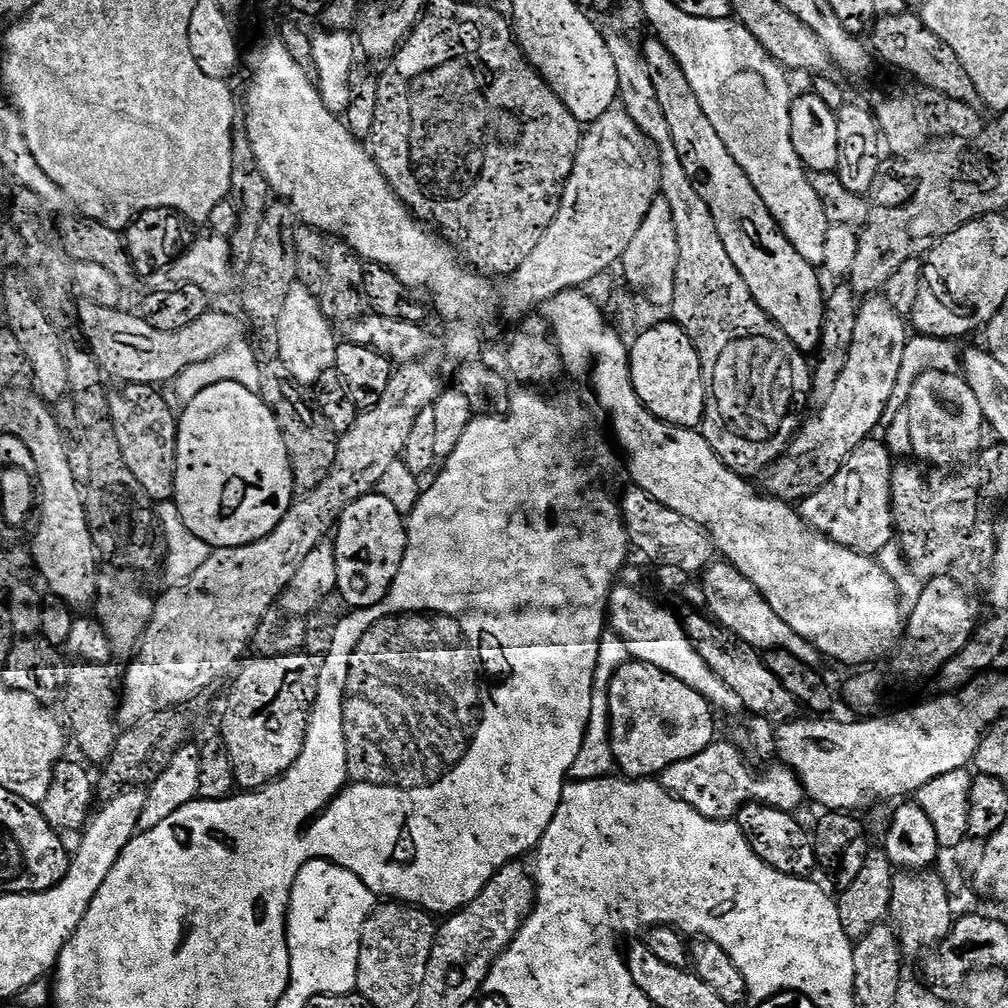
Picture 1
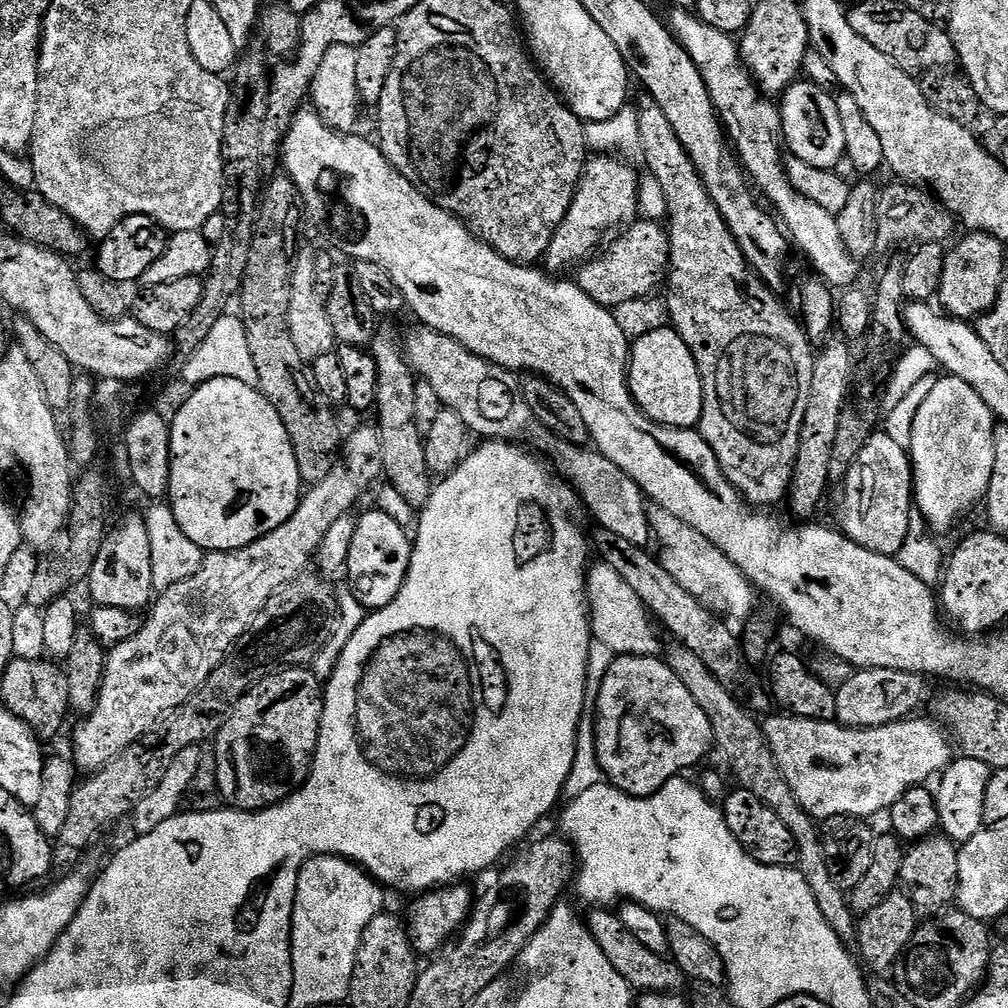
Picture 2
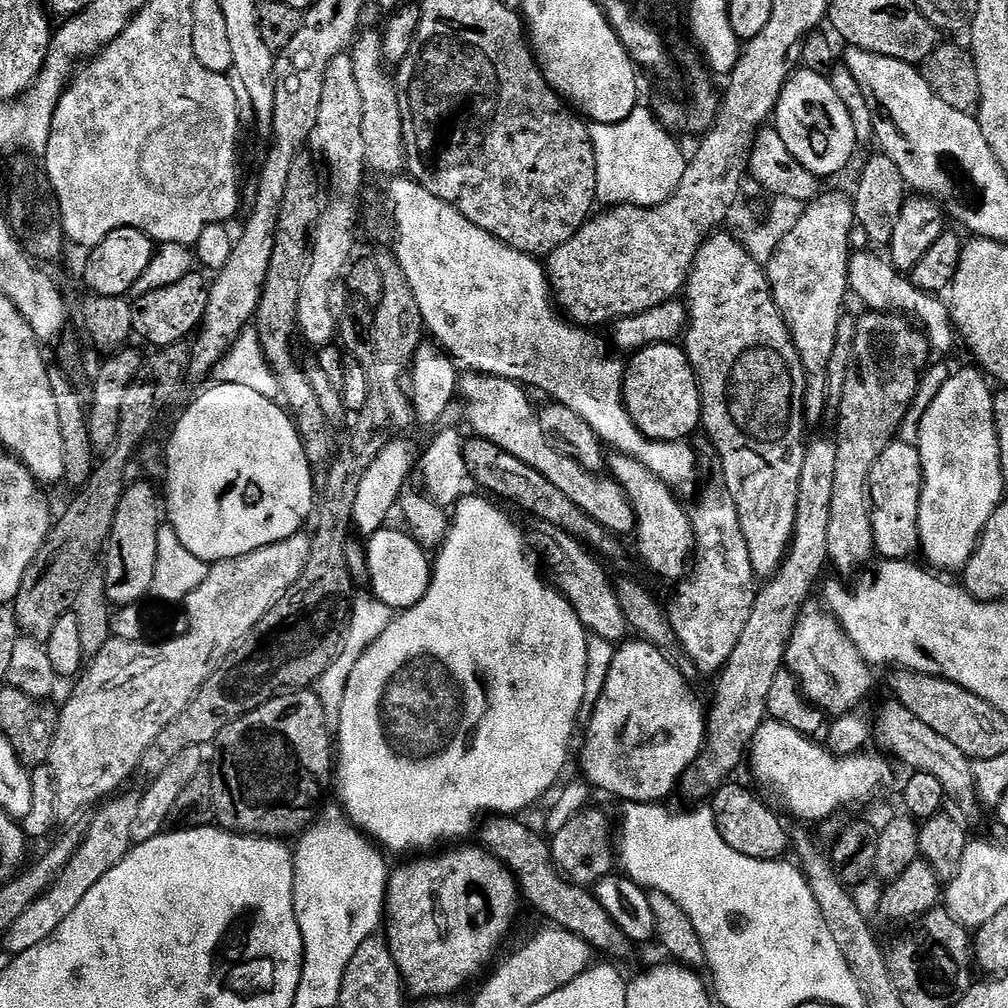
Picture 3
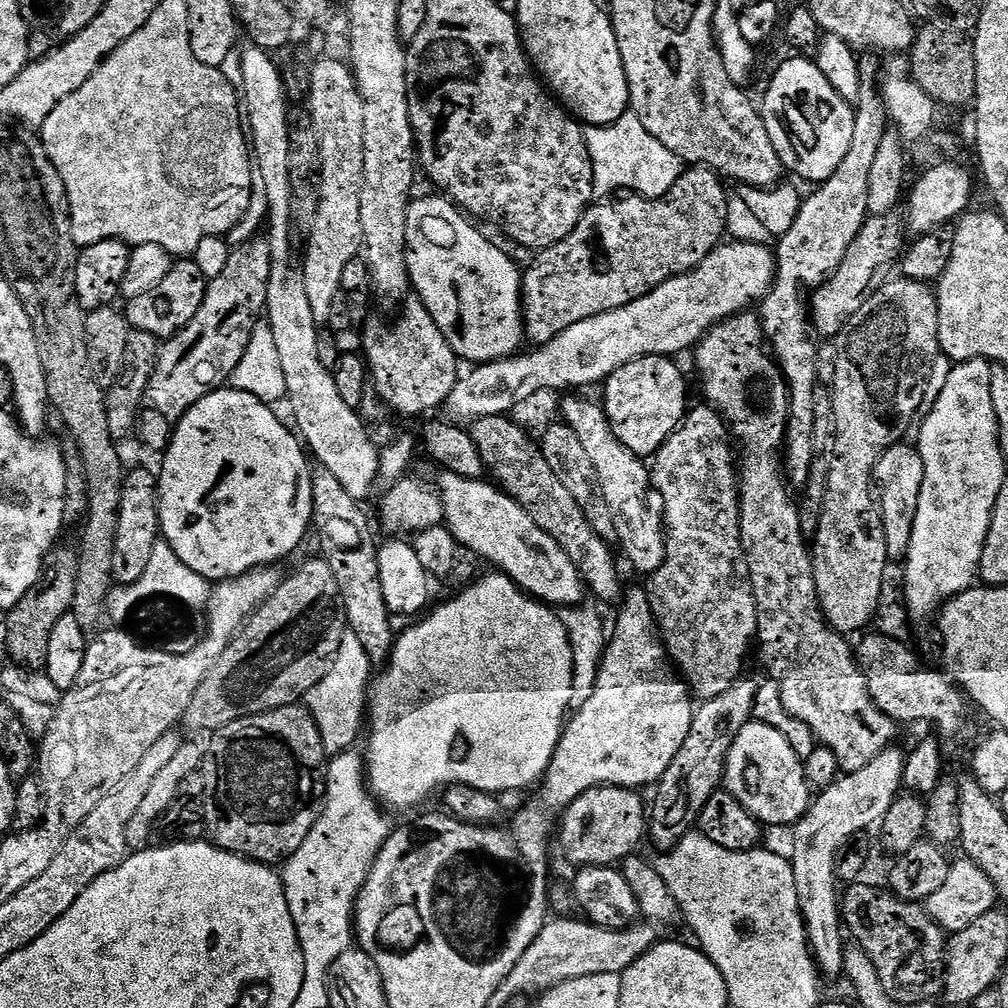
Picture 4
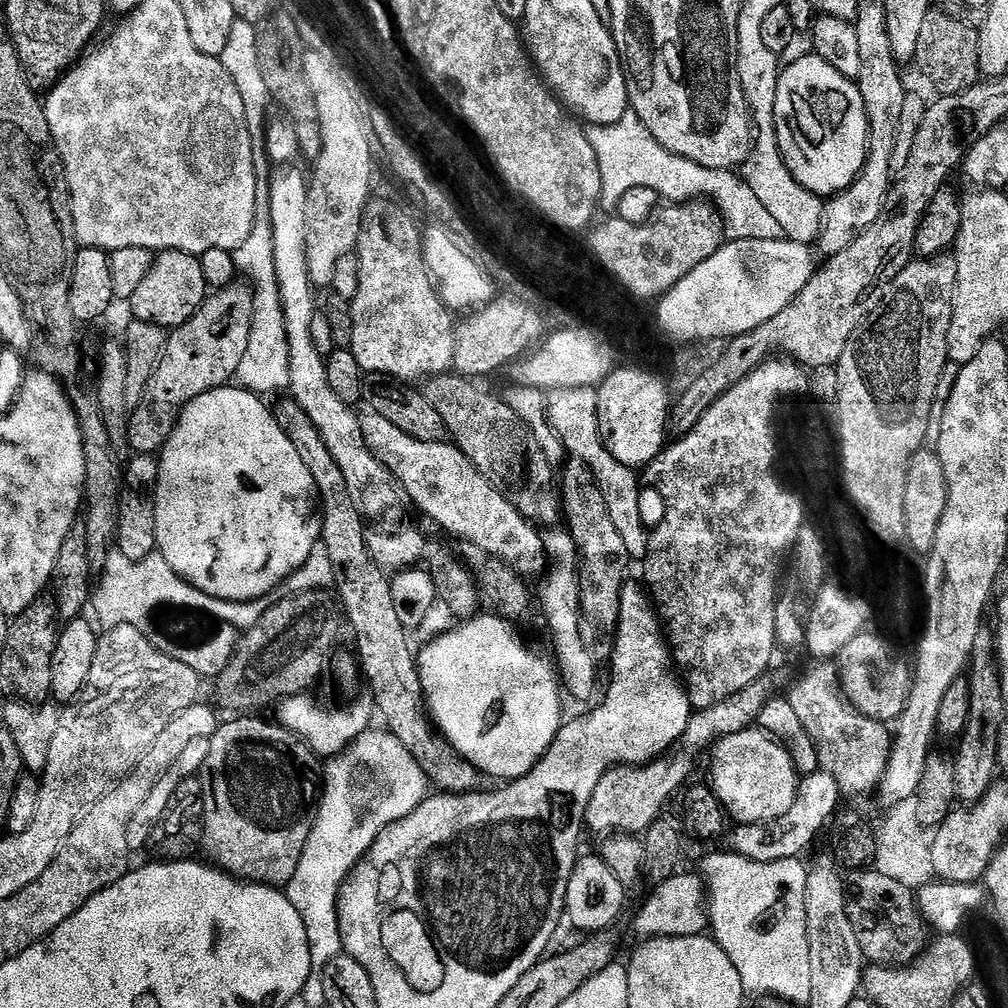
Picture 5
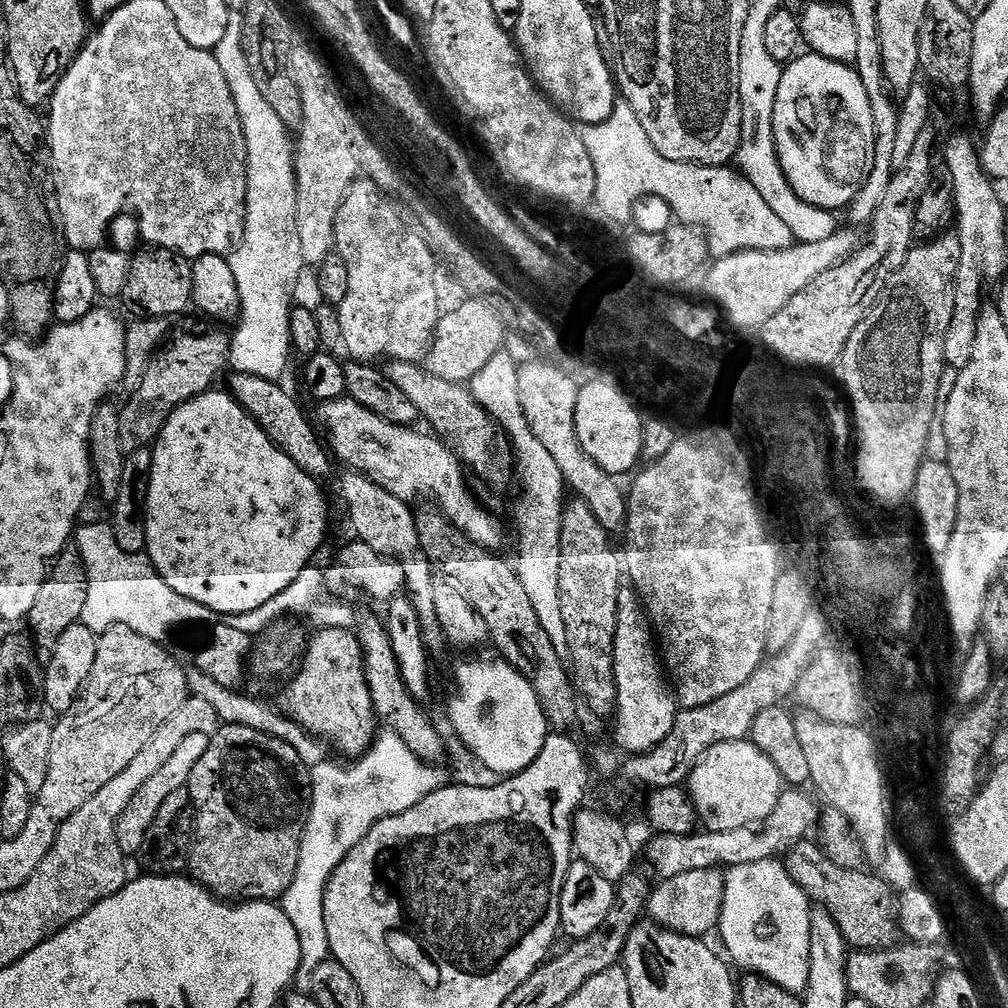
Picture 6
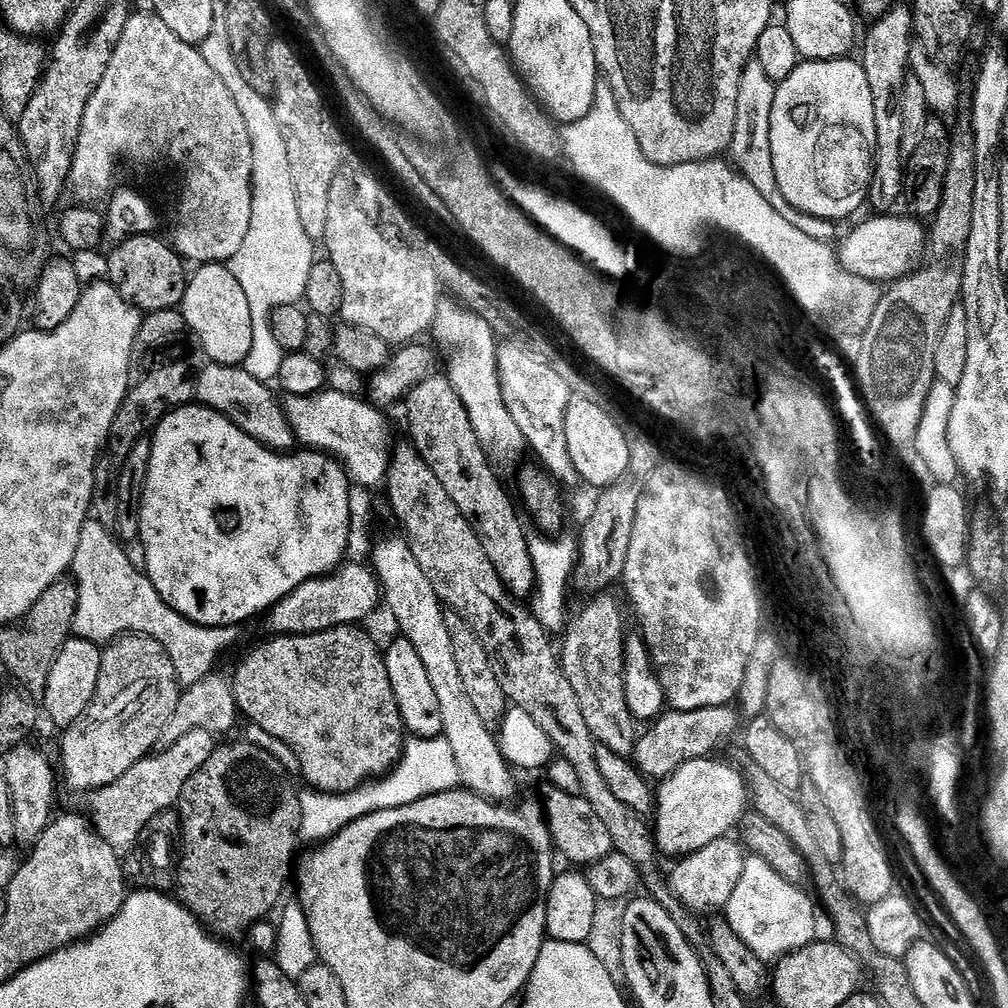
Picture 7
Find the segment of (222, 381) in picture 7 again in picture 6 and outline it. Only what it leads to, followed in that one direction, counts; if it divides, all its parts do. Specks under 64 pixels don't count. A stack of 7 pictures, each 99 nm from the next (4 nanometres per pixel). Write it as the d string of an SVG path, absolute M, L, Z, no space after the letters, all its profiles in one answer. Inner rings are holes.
M232 372L227 380L227 391L263 426L265 434L276 443L277 448L285 452L303 472L317 478L331 474L334 460L325 441L324 444L320 441L315 426L308 421L299 402L283 388L283 383L242 372Z

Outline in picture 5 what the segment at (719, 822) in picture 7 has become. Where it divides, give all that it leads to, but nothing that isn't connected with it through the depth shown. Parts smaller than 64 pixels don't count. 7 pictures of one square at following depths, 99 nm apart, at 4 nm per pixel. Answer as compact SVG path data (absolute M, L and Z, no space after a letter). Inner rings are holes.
M749 730L716 740L710 787L724 803L731 819L740 824L761 824L778 818L794 804L798 773L781 744L767 732Z

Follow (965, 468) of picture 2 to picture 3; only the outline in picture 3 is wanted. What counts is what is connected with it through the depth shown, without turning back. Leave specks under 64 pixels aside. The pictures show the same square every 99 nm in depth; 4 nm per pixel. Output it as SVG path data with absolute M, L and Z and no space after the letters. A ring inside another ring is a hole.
M972 368L951 373L921 422L918 447L923 488L917 510L918 548L933 569L963 569L994 510L1006 496L992 409L994 392L988 389L985 373Z

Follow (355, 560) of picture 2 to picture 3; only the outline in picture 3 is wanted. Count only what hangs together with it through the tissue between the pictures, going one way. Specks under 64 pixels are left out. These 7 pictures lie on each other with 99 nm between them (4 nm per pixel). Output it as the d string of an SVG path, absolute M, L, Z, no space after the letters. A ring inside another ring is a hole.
M386 526L367 539L366 564L368 572L372 575L373 591L381 602L401 612L414 607L425 596L431 580L432 564L427 551L411 536L411 533L392 530Z

